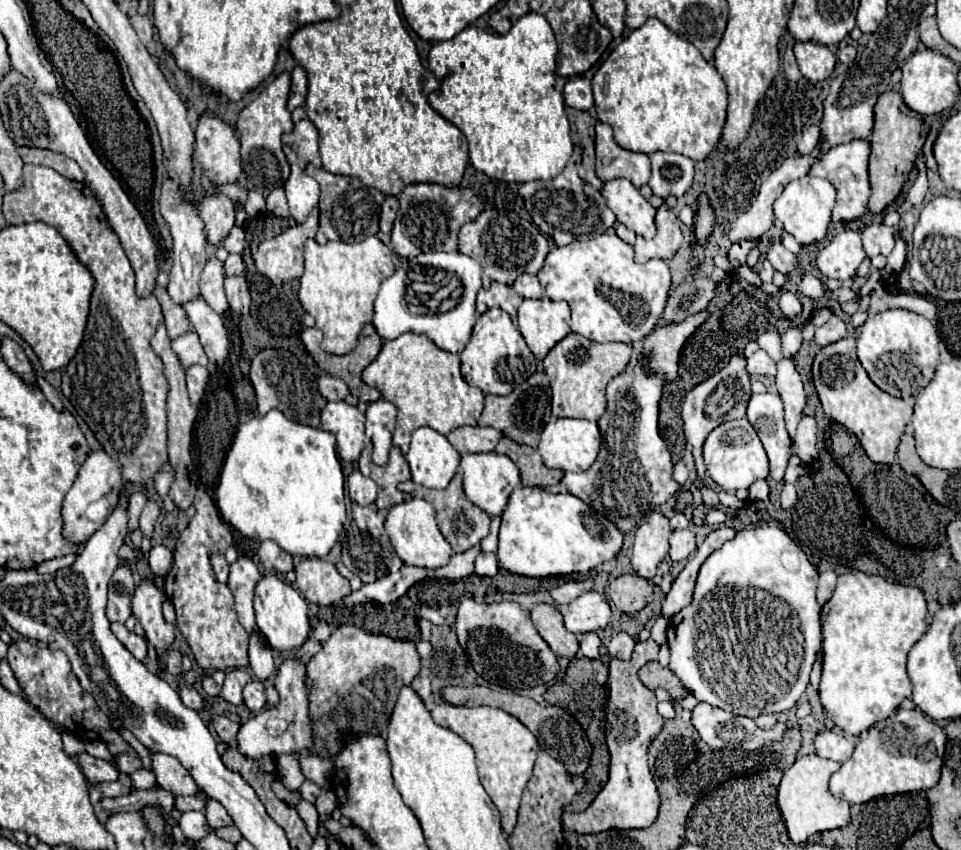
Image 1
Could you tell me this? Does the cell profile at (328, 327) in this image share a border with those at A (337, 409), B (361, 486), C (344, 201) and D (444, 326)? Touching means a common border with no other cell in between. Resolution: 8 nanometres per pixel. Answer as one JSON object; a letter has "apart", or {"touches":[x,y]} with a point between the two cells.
{"A":"apart","B":"apart","C":{"touches":[341,240]},"D":{"touches":[377,294]}}

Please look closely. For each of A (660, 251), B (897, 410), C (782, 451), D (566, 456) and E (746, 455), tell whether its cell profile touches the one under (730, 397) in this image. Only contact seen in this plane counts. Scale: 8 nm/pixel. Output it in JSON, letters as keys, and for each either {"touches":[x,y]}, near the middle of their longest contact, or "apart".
{"A":"apart","B":"apart","C":{"touches":[746,405]},"D":"apart","E":{"touches":[708,434]}}

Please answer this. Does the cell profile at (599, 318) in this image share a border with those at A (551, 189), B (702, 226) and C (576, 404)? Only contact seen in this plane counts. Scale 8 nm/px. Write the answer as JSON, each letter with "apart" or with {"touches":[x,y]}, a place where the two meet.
{"A":{"touches":[579,240]},"B":"apart","C":{"touches":[597,341]}}

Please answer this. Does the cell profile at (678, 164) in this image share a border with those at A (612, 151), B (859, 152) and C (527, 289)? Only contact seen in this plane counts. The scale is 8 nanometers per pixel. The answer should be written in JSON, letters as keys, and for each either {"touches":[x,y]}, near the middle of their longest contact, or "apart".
{"A":{"touches":[650,169]},"B":"apart","C":"apart"}

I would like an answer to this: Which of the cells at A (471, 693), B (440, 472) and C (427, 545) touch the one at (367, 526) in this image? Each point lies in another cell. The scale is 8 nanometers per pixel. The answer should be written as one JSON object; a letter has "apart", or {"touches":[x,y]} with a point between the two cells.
{"A":"apart","B":"apart","C":{"touches":[387,533]}}

